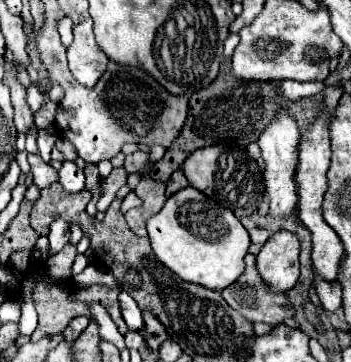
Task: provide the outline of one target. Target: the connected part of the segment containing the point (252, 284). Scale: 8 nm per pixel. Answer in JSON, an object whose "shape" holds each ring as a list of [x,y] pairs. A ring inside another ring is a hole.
{"shape":[[[246,254],[244,274],[222,290],[222,298],[250,322],[278,326],[294,316],[294,308],[286,294],[268,292],[268,288],[264,288],[264,280],[260,280],[260,274],[256,272],[254,254]]]}

